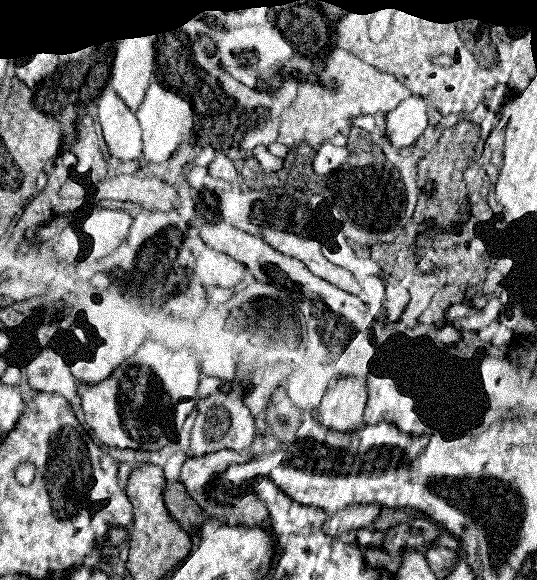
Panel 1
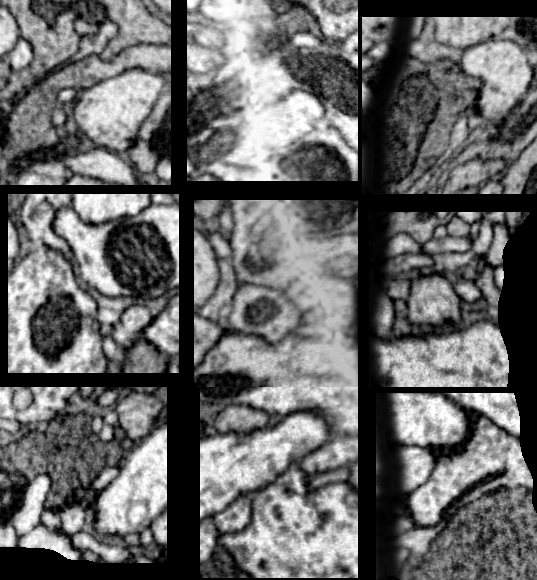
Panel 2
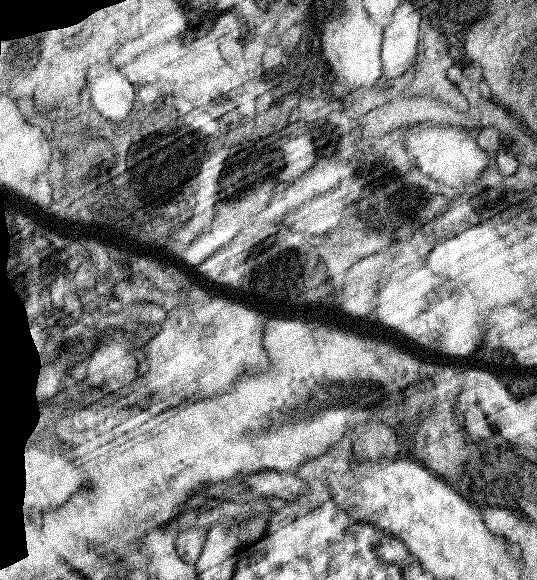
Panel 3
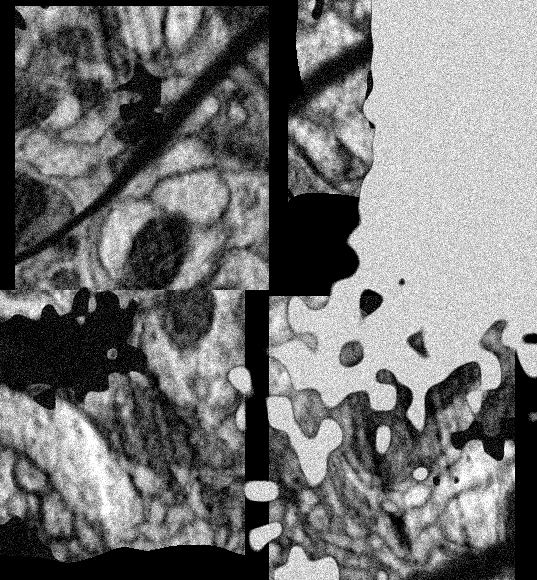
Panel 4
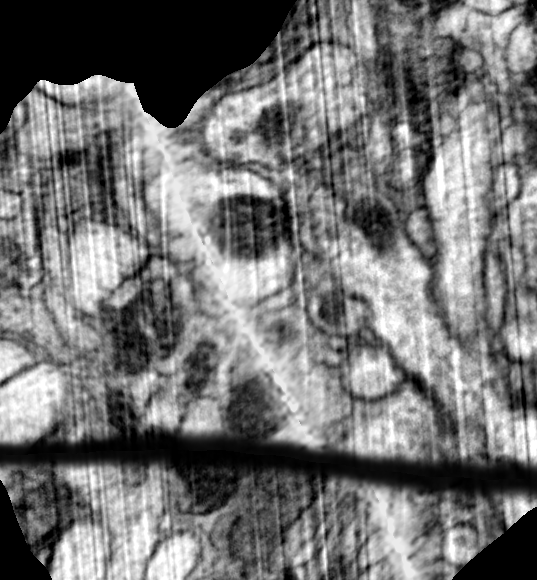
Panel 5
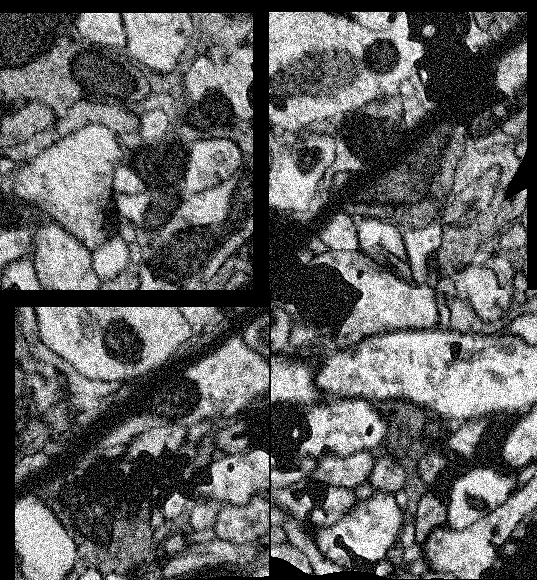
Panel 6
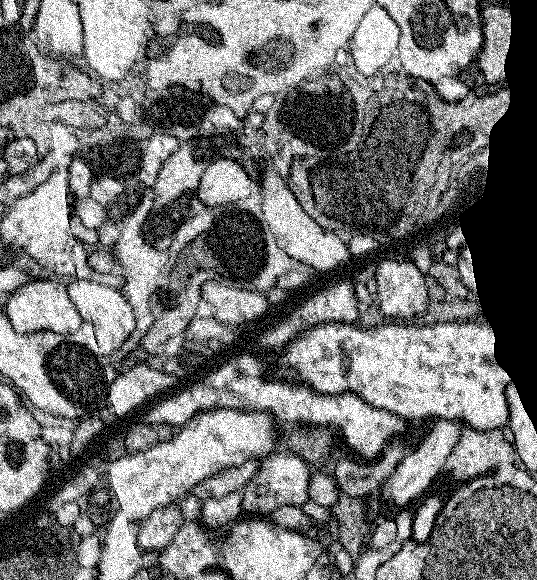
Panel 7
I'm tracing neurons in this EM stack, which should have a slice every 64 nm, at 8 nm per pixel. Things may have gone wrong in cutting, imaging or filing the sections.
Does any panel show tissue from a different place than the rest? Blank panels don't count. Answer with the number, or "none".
none

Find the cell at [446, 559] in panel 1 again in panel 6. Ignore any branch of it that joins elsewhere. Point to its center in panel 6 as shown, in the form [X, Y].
[389, 475]

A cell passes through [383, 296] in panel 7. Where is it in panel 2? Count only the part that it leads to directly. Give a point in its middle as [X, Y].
[433, 302]

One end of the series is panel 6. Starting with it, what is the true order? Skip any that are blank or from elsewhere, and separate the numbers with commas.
6, 7, 5, 2, 4, 3, 1

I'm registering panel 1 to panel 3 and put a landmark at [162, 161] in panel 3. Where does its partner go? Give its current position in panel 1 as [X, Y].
[369, 190]

